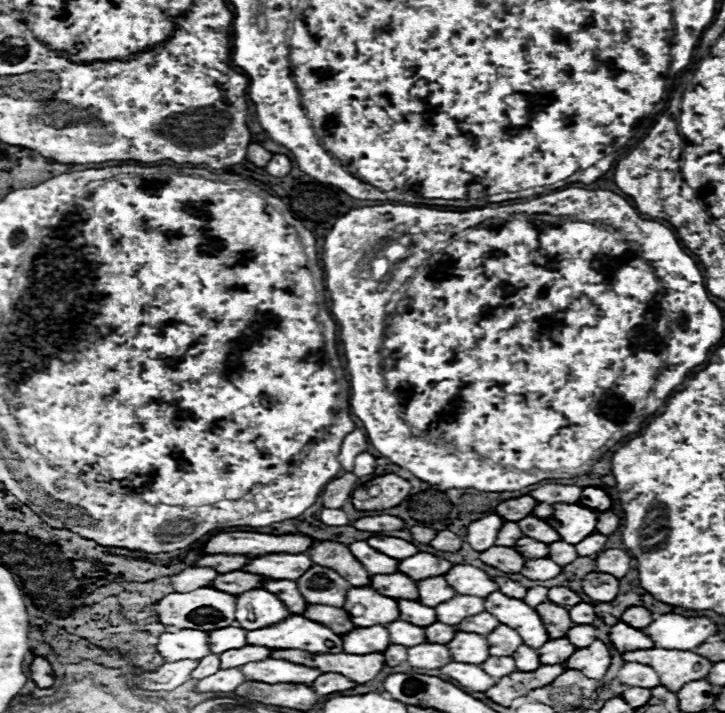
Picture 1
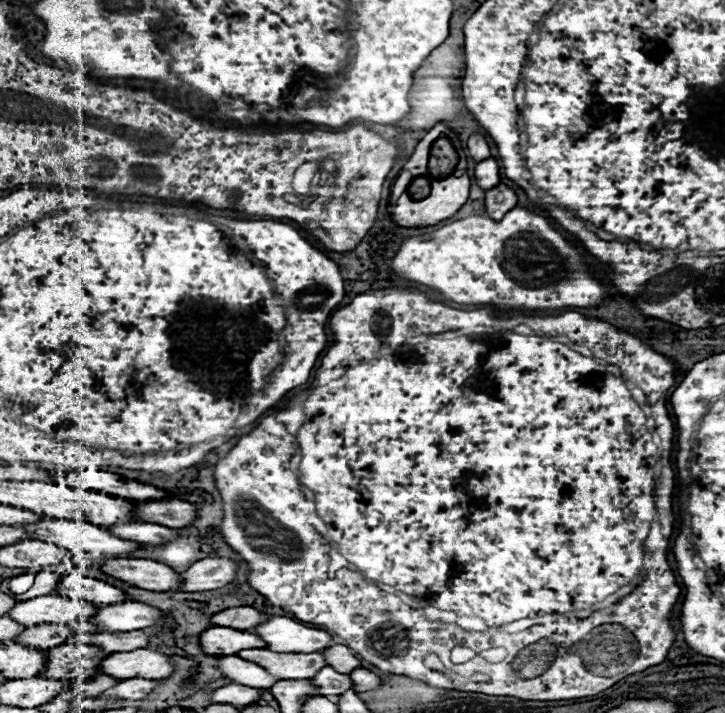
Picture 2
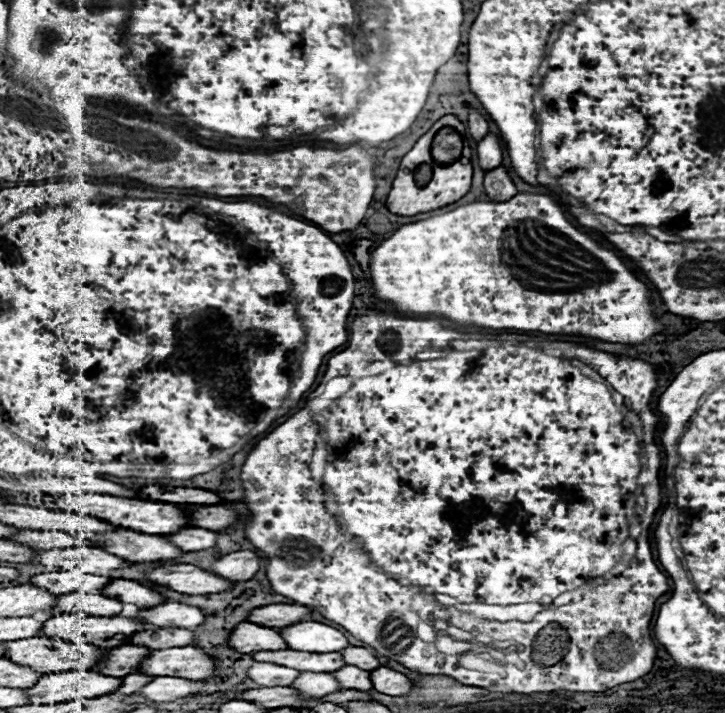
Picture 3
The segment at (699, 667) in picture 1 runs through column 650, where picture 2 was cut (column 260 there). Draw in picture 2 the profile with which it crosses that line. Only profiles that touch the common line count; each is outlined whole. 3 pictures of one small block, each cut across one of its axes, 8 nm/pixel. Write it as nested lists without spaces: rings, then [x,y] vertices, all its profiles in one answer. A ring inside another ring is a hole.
[[[248,648],[240,650],[236,656],[244,656],[244,660],[252,660],[254,664],[260,664],[266,672],[272,672],[276,680],[302,680],[312,678],[320,668],[326,666],[324,656],[320,652],[316,654],[294,654],[272,652],[268,648]]]

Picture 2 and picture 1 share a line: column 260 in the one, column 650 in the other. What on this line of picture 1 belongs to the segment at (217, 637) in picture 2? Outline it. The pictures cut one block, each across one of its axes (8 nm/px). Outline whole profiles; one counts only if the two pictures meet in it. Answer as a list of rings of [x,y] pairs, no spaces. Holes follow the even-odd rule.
[[[618,622],[610,628],[610,642],[618,652],[626,652],[626,650],[646,650],[646,648],[654,648],[652,640],[642,634],[638,628],[630,628],[624,622]]]

